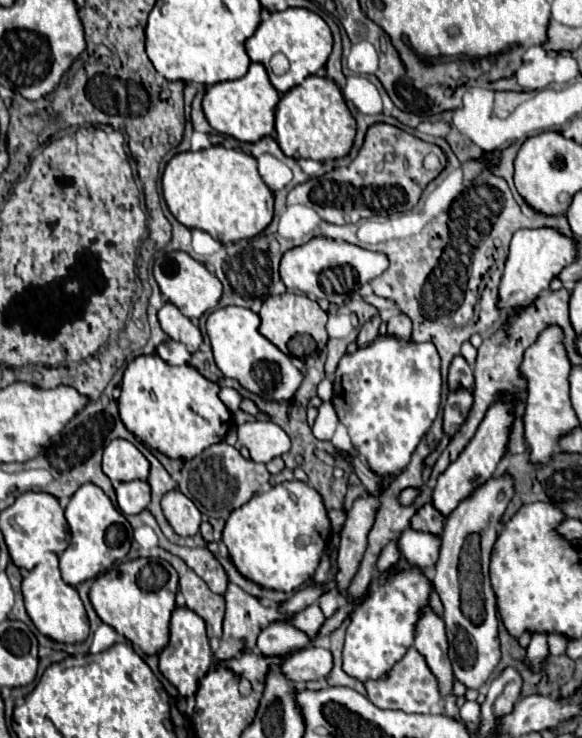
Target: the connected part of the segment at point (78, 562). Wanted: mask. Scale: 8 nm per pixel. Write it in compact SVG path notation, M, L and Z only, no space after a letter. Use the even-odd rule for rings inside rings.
M84 484L74 492L66 506L66 520L72 534L70 546L60 554L60 572L66 584L78 586L84 580L96 578L98 574L108 572L114 562L122 560L130 552L134 530L126 516L96 484Z

